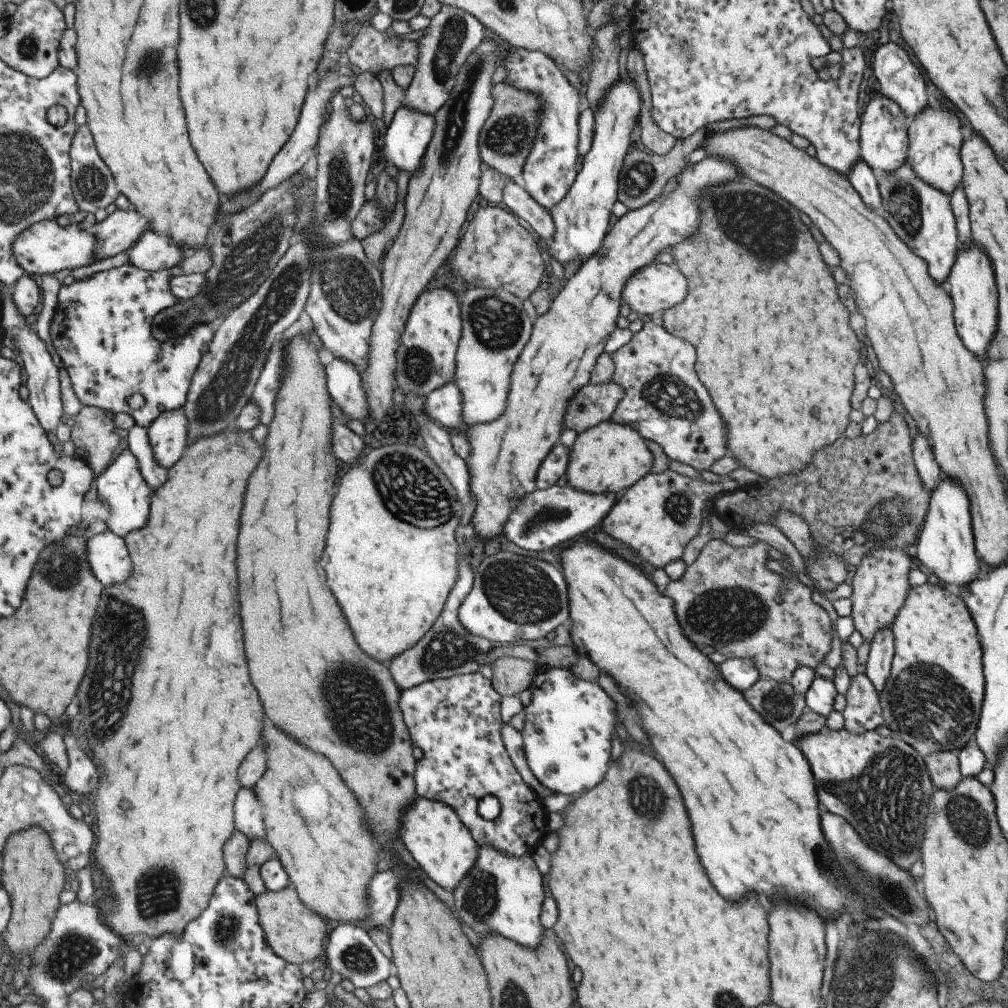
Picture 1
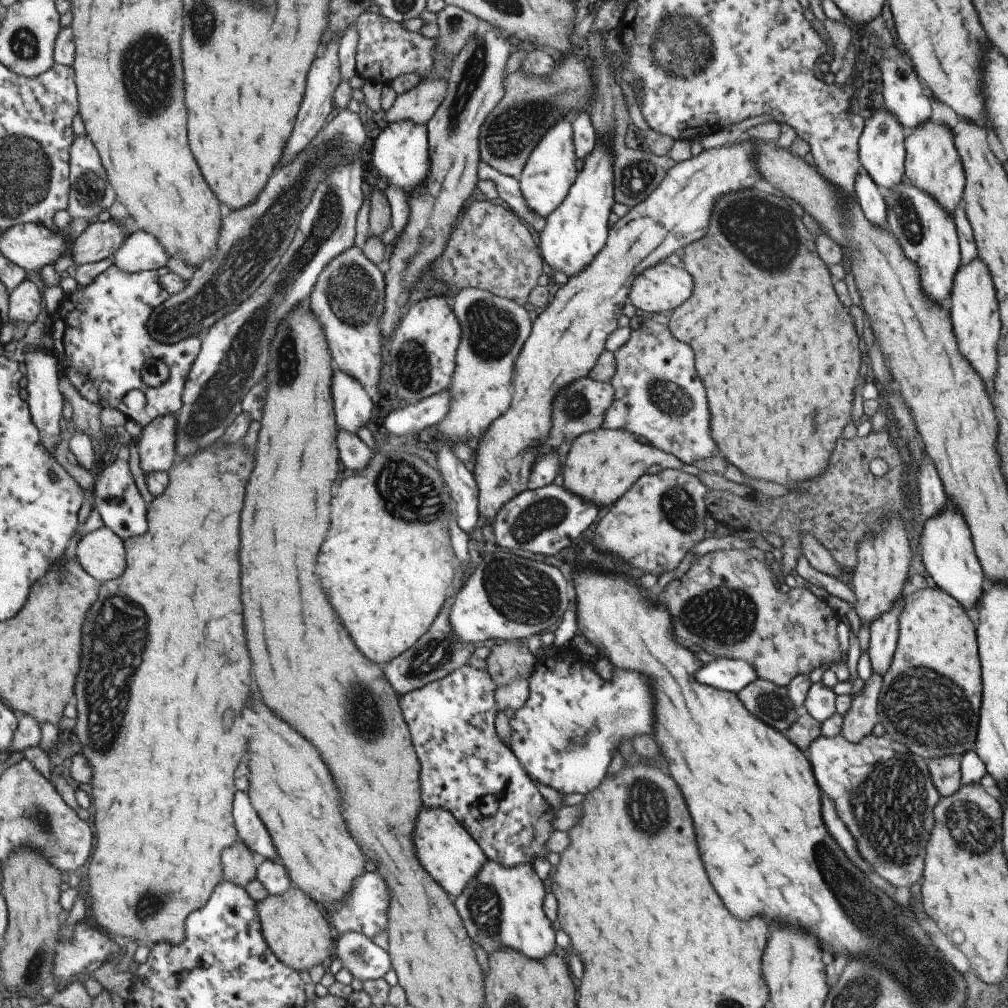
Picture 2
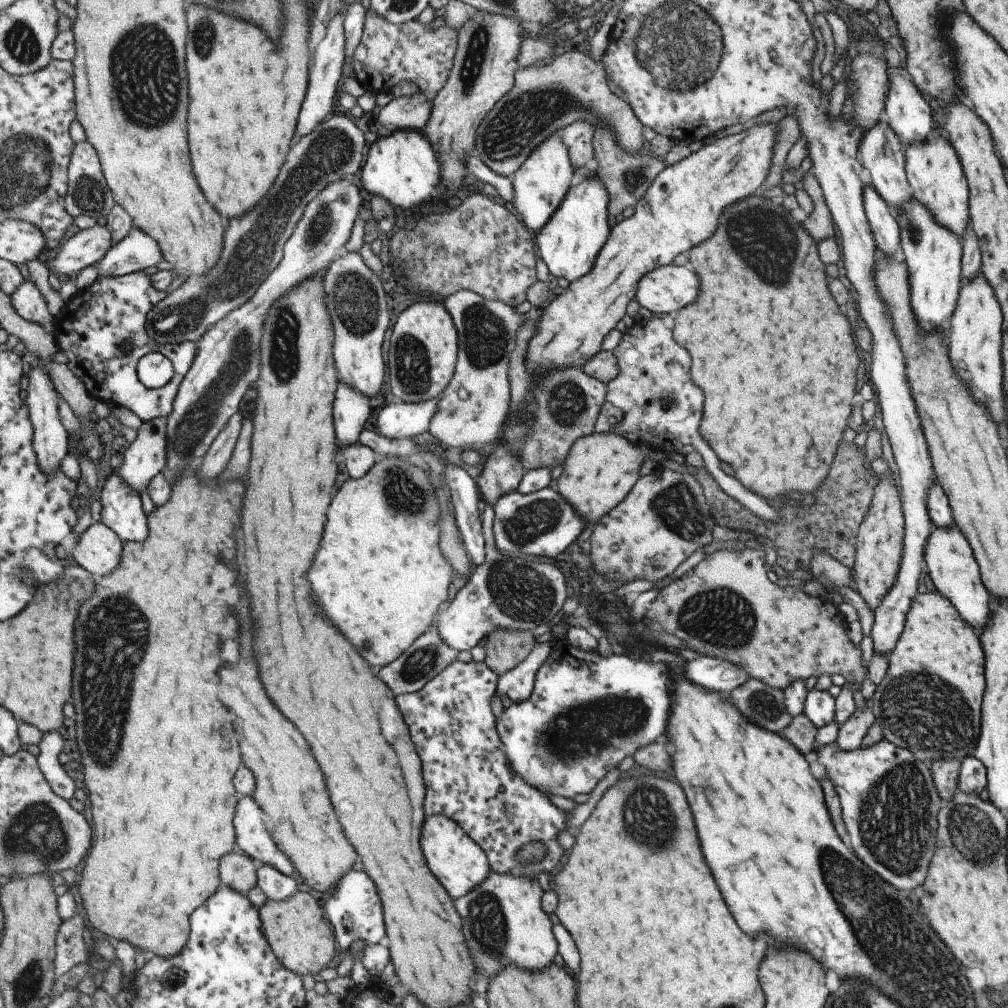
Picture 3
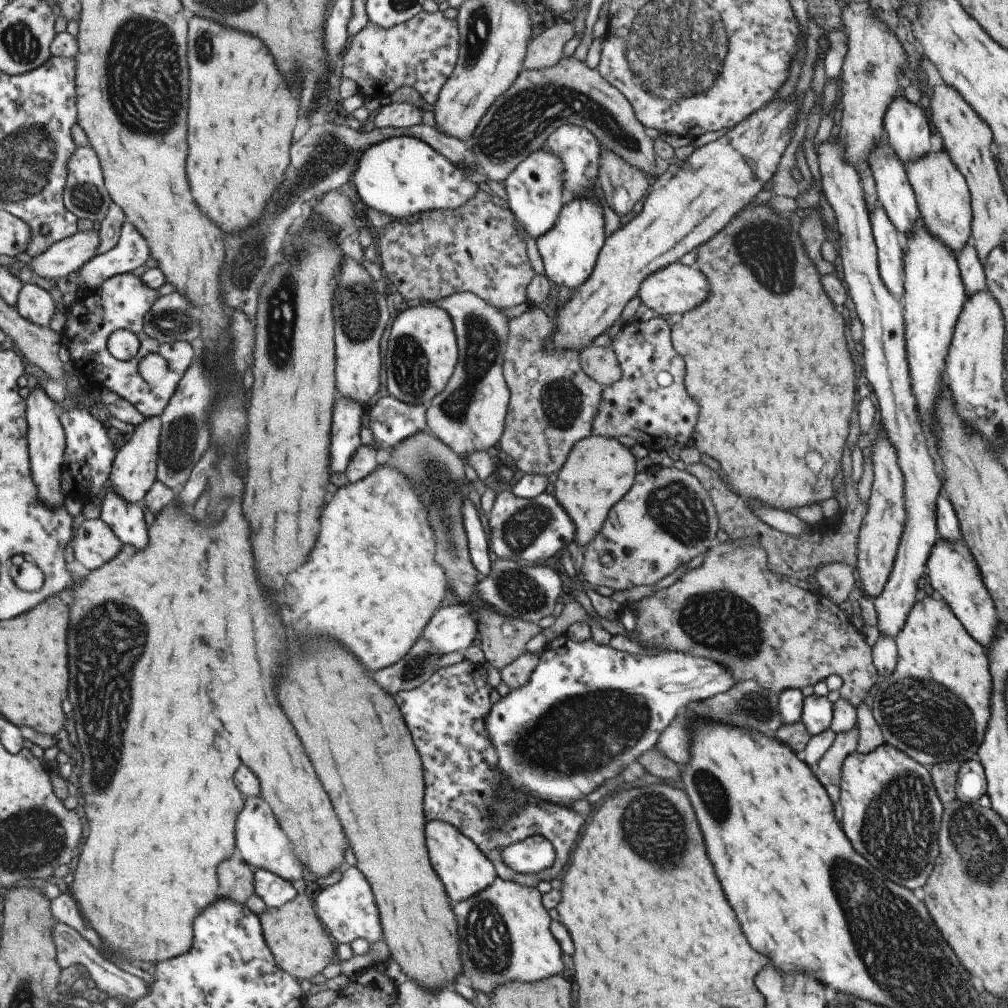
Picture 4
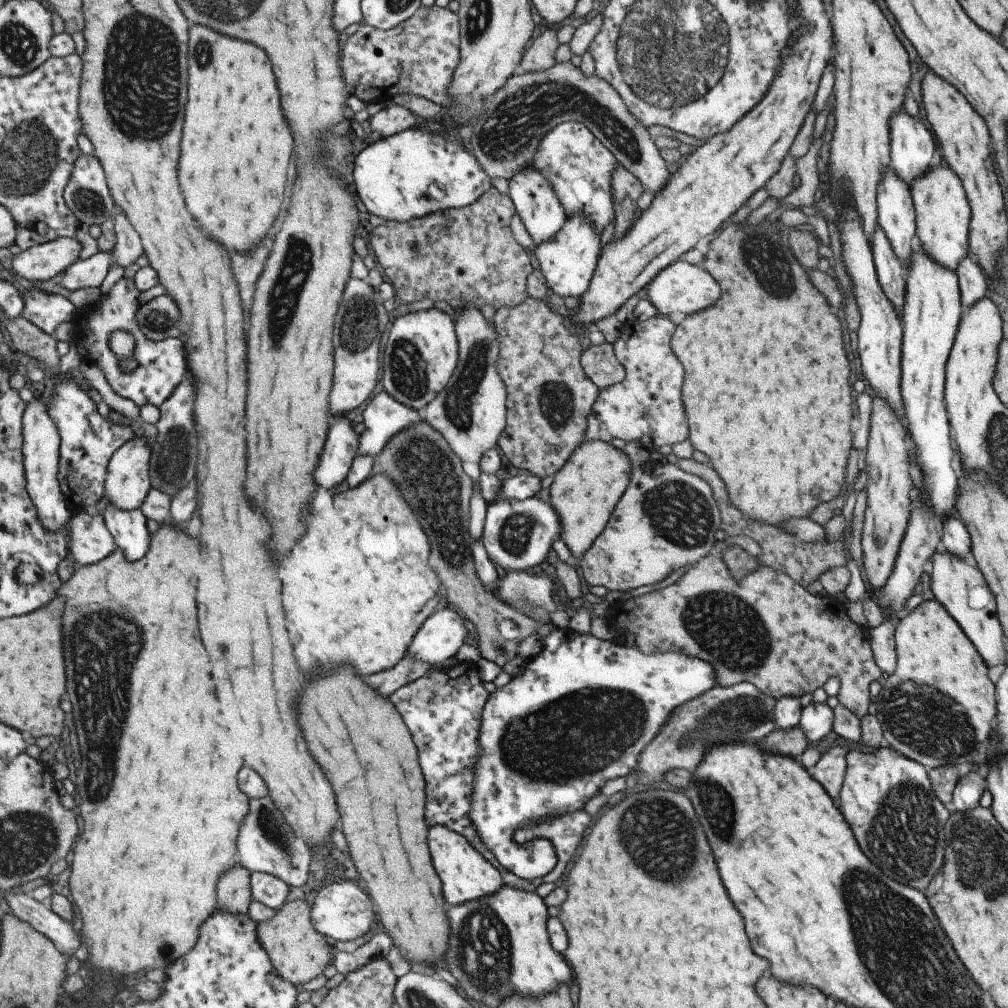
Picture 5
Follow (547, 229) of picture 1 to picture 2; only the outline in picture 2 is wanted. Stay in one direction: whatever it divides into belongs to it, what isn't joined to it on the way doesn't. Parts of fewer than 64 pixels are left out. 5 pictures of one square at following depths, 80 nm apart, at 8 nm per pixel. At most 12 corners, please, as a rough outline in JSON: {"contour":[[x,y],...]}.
{"contour":[[481,164],[479,178],[491,179],[500,201],[541,234],[547,217],[527,202],[519,178],[489,164]]}

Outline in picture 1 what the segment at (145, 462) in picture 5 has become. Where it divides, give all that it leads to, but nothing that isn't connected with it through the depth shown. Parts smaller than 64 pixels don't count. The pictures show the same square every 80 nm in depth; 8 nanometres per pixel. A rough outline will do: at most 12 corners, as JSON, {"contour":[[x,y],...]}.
{"contour":[[186,408],[148,428],[156,459],[168,470],[190,444]]}

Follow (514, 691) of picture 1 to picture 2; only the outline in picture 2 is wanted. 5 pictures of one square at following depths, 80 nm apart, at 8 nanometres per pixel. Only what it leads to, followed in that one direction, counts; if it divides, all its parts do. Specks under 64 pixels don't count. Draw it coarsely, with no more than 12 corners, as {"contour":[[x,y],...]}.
{"contour":[[519,641],[494,642],[487,670],[499,687],[529,679],[539,659]]}

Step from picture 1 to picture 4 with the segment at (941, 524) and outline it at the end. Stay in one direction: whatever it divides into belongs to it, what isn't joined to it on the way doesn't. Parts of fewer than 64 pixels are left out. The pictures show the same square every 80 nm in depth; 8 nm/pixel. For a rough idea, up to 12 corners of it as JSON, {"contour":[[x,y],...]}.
{"contour":[[939,538],[934,596],[988,652],[995,610],[967,546]]}

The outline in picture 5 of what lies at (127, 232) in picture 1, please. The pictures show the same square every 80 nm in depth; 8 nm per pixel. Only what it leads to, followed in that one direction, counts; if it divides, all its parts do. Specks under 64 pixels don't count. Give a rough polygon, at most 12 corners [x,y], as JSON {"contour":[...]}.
{"contour":[[76,237],[22,250],[11,270],[53,281],[80,259]]}

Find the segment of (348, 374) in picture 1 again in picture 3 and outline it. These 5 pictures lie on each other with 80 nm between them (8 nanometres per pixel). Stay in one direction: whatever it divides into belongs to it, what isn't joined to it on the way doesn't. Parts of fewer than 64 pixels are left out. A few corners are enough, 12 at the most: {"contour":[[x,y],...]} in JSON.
{"contour":[[343,381],[334,410],[342,452],[371,426],[369,397]]}

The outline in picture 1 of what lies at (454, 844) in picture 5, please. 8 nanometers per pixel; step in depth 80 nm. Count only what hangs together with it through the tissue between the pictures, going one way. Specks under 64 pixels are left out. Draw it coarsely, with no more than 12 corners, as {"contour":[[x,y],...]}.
{"contour":[[416,796],[401,836],[425,874],[453,893],[480,846],[446,802]]}

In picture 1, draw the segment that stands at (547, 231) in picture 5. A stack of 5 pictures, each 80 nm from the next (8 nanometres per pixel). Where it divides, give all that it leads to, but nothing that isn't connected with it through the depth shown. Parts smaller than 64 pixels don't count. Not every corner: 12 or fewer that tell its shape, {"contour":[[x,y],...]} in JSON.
{"contour":[[510,48],[509,85],[539,95],[520,181],[551,210],[577,172],[579,93],[541,51]]}

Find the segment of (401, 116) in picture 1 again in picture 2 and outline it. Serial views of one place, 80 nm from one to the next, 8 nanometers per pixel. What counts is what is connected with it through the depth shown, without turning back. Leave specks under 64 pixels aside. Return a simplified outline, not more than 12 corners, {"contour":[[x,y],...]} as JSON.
{"contour":[[388,124],[370,163],[407,200],[433,170],[427,126]]}

